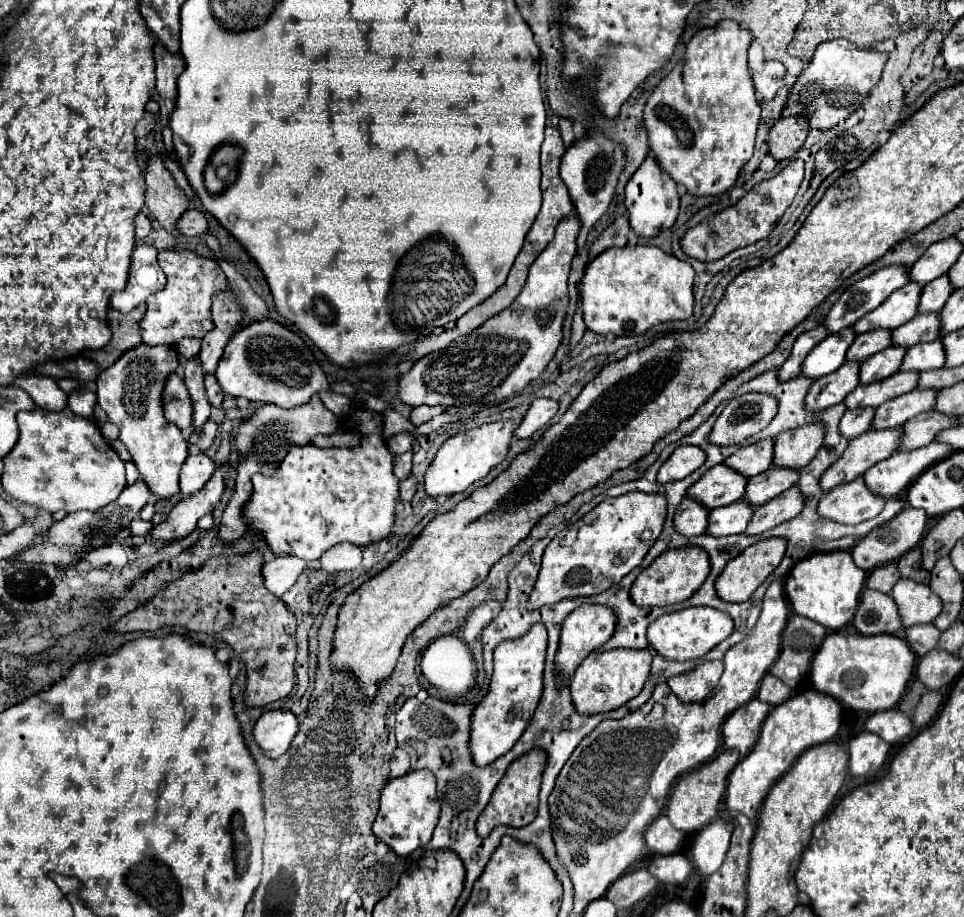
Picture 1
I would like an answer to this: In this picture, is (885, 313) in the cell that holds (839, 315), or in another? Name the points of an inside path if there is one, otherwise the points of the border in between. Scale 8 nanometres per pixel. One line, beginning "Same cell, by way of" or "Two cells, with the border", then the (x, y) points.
Two cells, with the border (852, 327), (868, 312), (874, 311), (880, 304), (885, 303), (889, 299), (890, 294), (893, 294), (896, 290), (909, 283)

